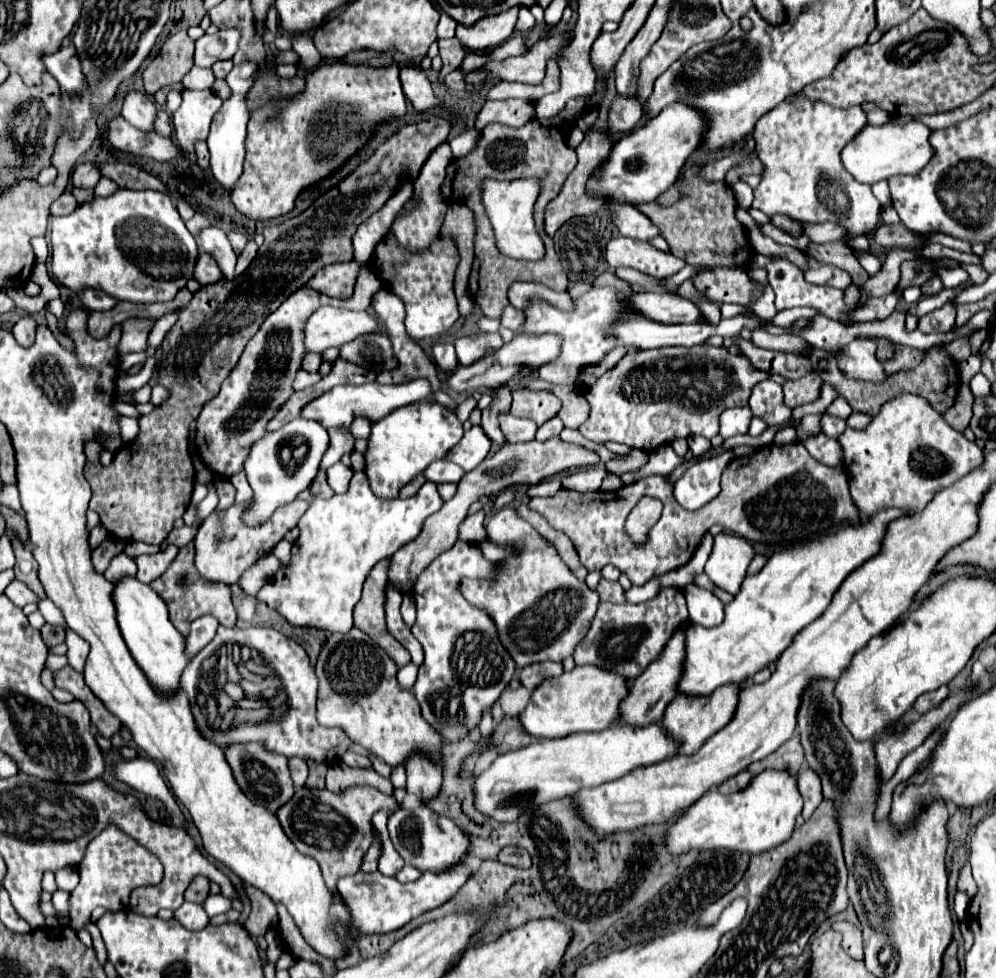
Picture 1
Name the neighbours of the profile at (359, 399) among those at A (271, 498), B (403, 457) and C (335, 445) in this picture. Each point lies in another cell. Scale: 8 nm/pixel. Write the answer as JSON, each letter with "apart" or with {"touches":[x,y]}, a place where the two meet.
{"A":{"touches":[314,420]},"B":{"touches":[399,407]},"C":{"touches":[338,427]}}

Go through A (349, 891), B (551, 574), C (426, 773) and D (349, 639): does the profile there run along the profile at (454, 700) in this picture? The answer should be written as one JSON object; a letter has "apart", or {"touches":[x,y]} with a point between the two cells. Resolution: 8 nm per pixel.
{"A":"apart","B":{"touches":[487,611]},"C":"apart","D":{"touches":[422,715]}}

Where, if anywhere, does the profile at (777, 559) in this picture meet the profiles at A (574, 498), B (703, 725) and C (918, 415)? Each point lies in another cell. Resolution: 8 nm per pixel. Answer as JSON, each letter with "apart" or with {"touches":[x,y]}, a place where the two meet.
{"A":{"touches":[822,535]},"B":{"touches":[714,691]},"C":{"touches":[890,507]}}

